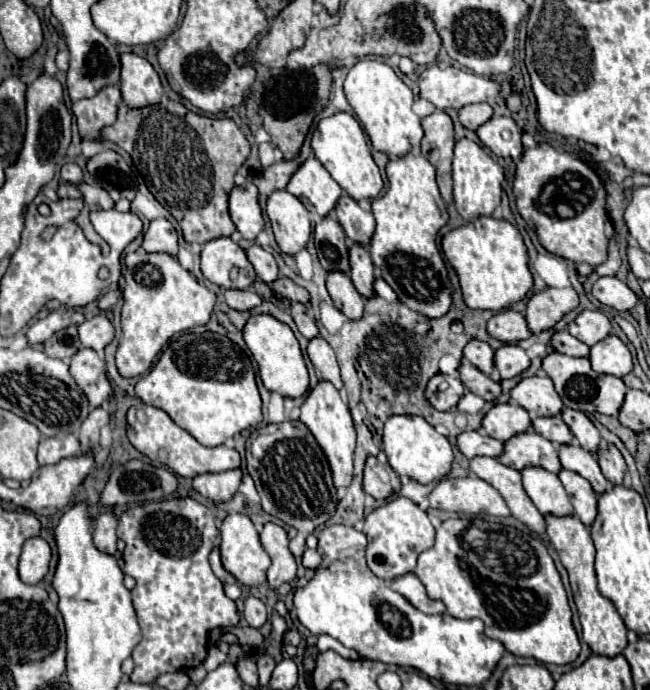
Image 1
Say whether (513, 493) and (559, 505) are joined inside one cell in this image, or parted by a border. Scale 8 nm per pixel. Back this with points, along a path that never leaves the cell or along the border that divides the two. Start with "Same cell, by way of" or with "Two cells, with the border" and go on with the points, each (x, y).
Two cells, with the border (521, 471), (526, 494), (532, 500), (533, 505), (536, 505), (536, 508), (541, 512), (541, 517), (545, 517)

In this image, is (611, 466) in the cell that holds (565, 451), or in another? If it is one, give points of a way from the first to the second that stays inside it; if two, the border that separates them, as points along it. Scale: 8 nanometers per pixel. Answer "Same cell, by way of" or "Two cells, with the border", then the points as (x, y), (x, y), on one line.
Two cells, with the border (596, 455), (602, 474), (604, 474), (606, 480), (608, 480), (608, 482), (611, 485)

